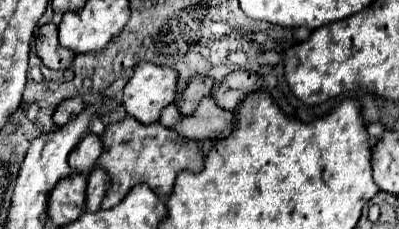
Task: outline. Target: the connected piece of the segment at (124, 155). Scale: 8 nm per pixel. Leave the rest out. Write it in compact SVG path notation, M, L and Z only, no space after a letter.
M126 117L118 123L110 123L100 139L104 143L104 151L98 159L98 167L104 169L112 181L112 185L108 187L104 195L102 209L112 209L114 205L118 205L126 197L126 193L138 183L148 183L152 191L162 199L164 199L164 189L166 189L166 199L168 199L174 187L174 179L180 171L200 173L204 167L204 155L198 143L180 139L176 131L162 127L160 123L142 125L140 121Z

